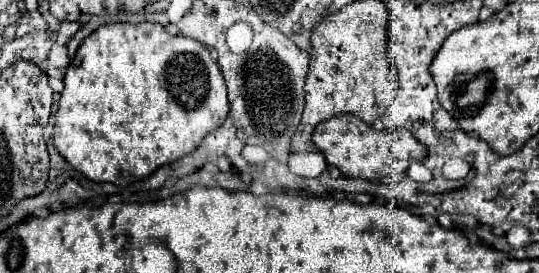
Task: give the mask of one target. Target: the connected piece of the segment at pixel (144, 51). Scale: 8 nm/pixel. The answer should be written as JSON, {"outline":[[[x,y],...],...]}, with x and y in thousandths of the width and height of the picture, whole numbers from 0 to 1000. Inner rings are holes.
{"outline":[[[210,84],[169,121],[121,267],[121,326],[98,458],[106,560],[176,670],[239,678],[273,656],[295,612],[358,560],[380,495],[414,458],[425,414],[417,289],[384,172],[317,128],[291,84]]]}

